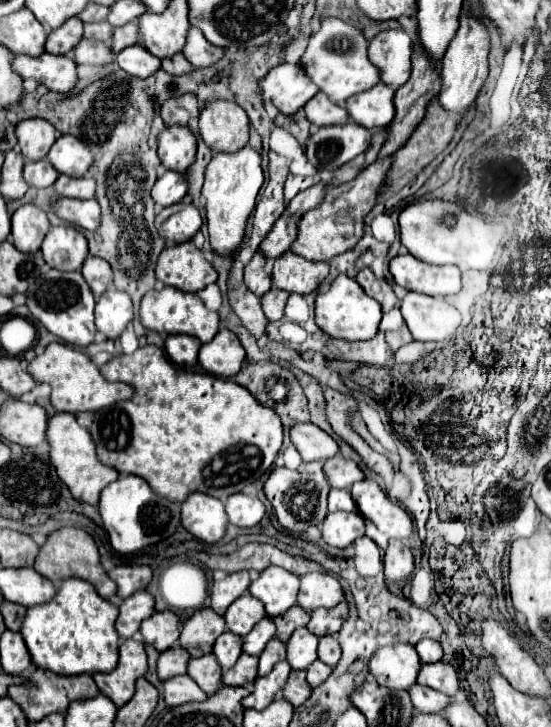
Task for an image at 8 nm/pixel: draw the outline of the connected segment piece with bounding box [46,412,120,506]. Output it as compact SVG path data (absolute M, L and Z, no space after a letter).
M56 412L52 418L50 418L50 424L48 424L48 442L50 442L50 458L52 458L52 464L56 466L56 472L60 476L60 480L70 488L72 496L82 500L82 502L88 502L92 506L98 504L100 500L100 492L114 480L118 480L118 472L110 466L104 466L98 458L96 458L96 444L92 442L92 436L86 428L82 428L78 422L76 422L76 416L74 414L68 414L68 412Z

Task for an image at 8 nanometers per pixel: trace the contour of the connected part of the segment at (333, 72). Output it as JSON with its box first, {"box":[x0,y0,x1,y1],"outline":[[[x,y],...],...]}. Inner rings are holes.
{"box":[302,18,380,104],"outline":[[[338,18],[322,20],[322,28],[310,36],[308,48],[302,56],[302,66],[312,82],[316,82],[316,86],[338,104],[344,104],[350,96],[380,82],[380,70],[368,58],[368,42],[364,40],[362,32]]]}

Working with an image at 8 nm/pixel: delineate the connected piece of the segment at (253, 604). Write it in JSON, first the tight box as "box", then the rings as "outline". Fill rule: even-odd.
{"box":[224,594,266,636],"outline":[[[244,594],[236,602],[230,604],[230,608],[224,614],[224,620],[226,620],[226,628],[232,634],[246,636],[252,630],[252,626],[260,622],[264,616],[266,612],[264,612],[262,602],[252,598],[250,594]]]}

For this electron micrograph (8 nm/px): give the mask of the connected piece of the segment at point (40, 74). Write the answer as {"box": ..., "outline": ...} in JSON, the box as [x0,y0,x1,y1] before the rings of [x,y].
{"box":[12,52,76,92],"outline":[[[44,52],[42,56],[16,56],[12,60],[12,70],[22,78],[34,78],[52,92],[68,92],[74,88],[76,62],[70,56],[54,56]]]}

